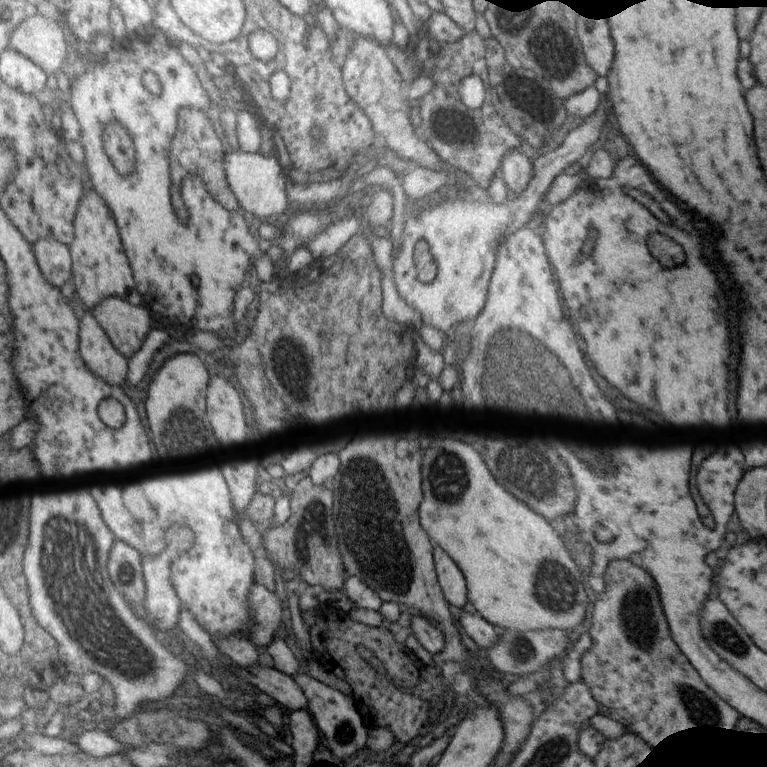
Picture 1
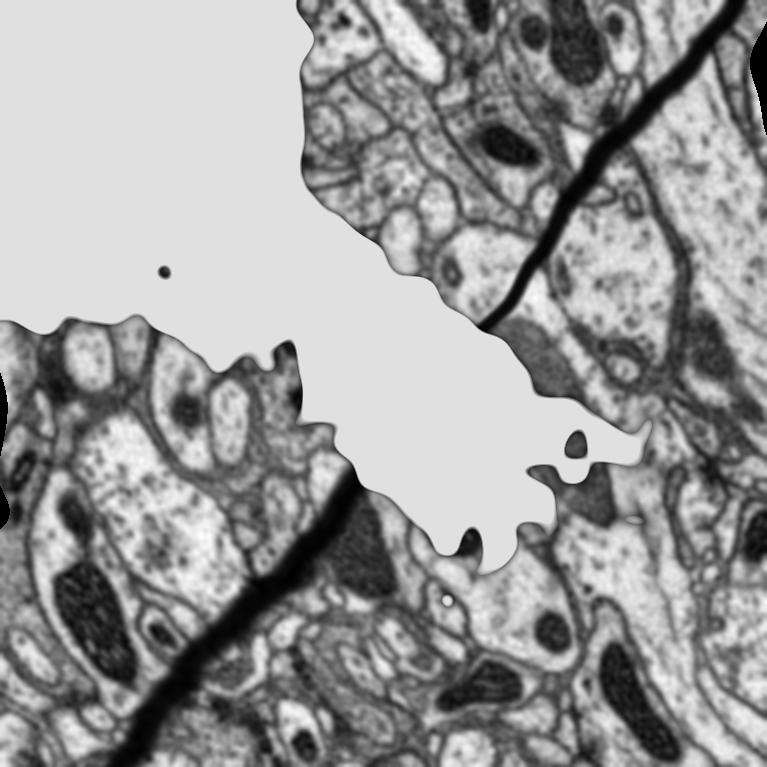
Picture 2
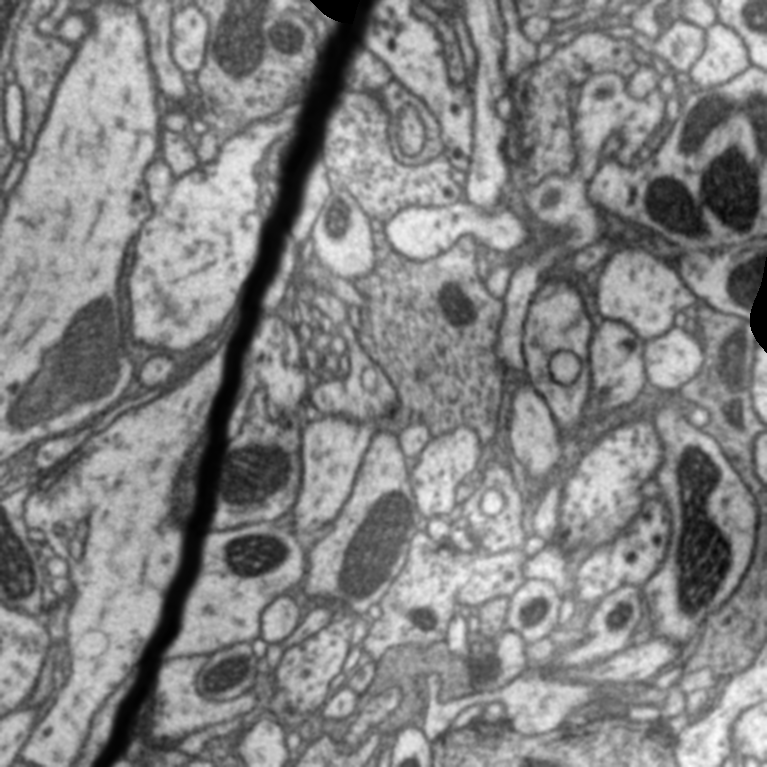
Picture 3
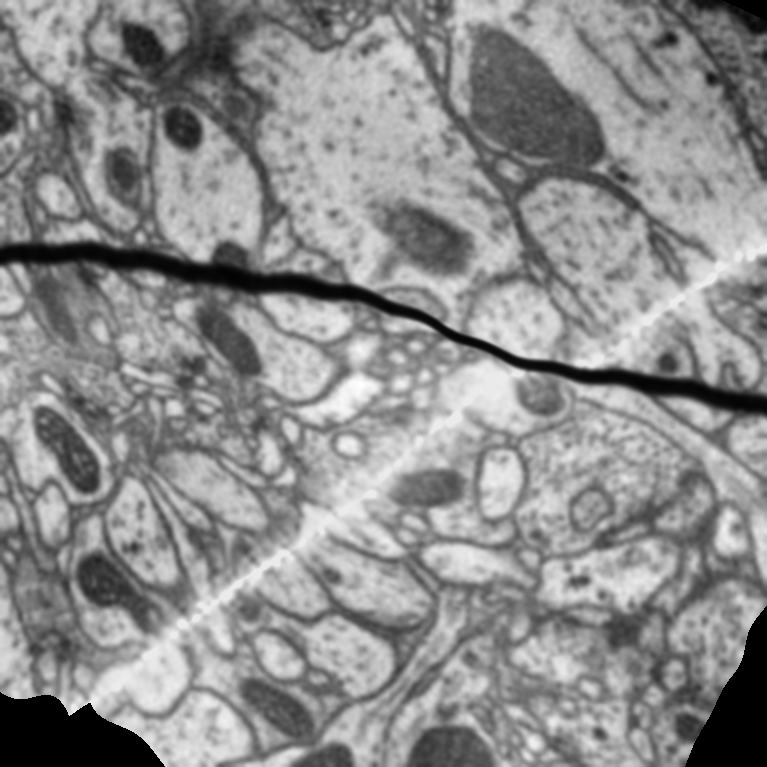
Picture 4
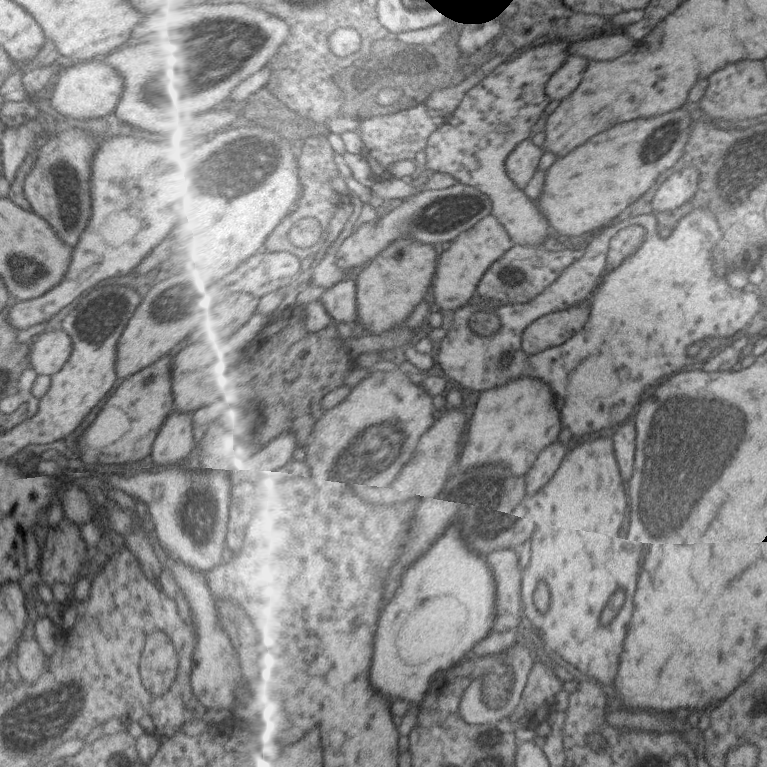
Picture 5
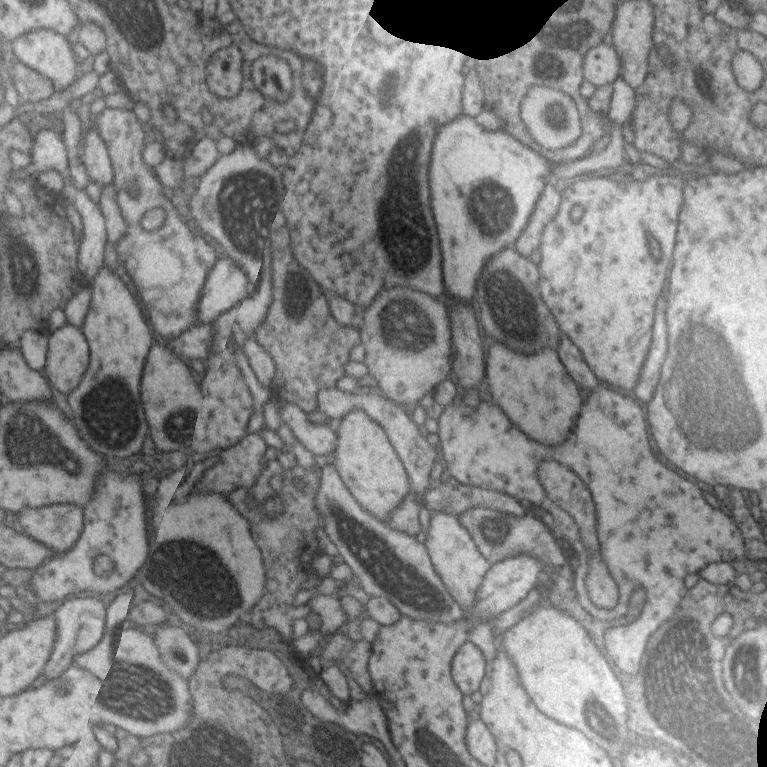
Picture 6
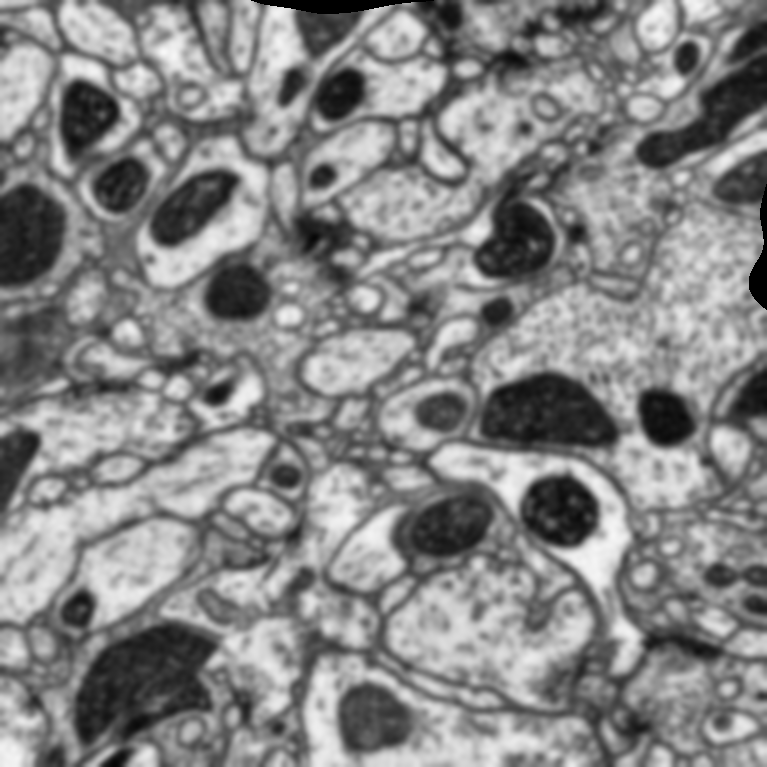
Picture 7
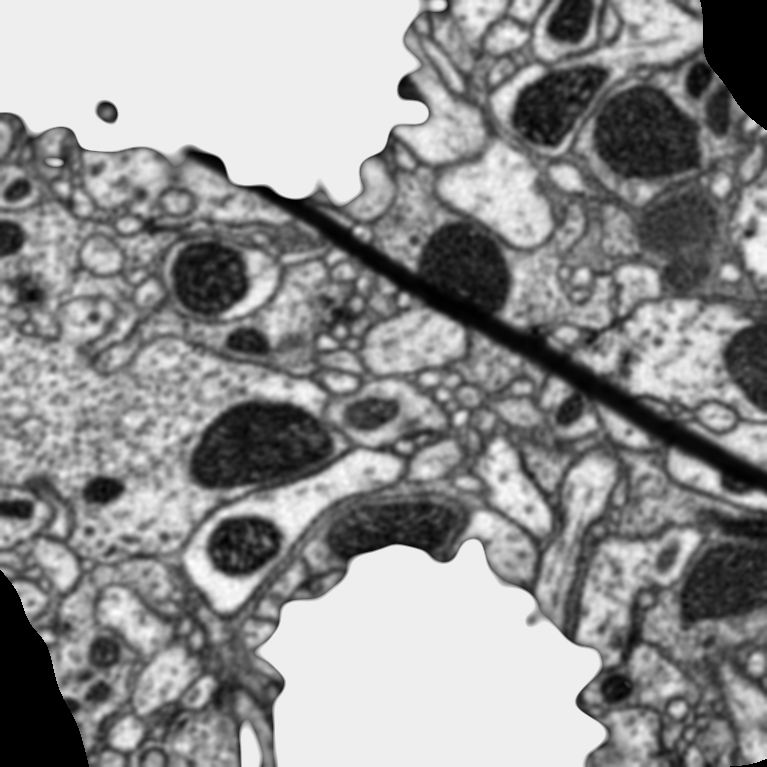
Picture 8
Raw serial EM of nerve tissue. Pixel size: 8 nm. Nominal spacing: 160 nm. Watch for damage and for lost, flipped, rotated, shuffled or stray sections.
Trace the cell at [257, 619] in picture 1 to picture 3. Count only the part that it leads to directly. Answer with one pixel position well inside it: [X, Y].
[534, 605]

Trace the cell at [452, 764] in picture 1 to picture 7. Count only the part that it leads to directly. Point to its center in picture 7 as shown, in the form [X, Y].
[46, 490]

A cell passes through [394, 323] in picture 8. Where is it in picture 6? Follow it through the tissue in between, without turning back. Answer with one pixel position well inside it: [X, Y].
[368, 463]

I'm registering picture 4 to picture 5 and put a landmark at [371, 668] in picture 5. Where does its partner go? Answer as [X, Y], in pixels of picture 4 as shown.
[687, 413]

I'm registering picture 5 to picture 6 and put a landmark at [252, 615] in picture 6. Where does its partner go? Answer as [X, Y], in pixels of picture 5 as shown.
[312, 138]

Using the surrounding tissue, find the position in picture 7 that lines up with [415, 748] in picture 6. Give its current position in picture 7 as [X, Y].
[22, 428]

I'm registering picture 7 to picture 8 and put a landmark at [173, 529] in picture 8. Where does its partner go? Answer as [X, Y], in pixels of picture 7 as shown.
[614, 481]

